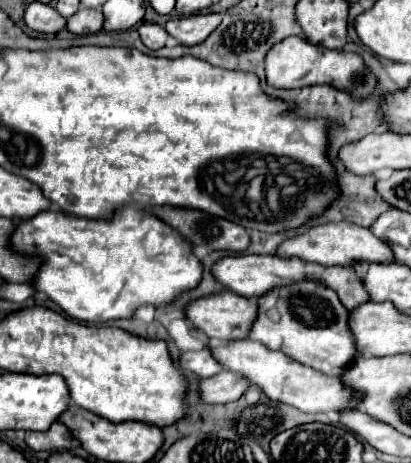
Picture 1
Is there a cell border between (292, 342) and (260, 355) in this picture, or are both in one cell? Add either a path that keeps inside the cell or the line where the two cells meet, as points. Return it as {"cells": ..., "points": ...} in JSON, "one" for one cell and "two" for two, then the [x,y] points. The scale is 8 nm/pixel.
{"cells":"two","points":[[249,339],[260,341],[270,350],[283,352],[296,362],[313,368],[317,373],[339,377]]}

